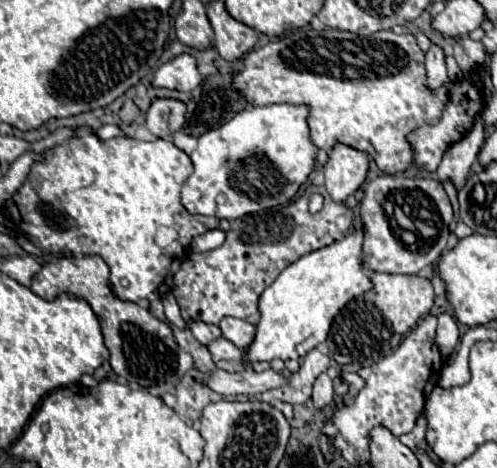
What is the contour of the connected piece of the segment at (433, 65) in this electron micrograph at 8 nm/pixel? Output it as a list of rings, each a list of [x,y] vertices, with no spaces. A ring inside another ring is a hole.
[[[433,44],[425,54],[425,68],[427,68],[427,86],[431,90],[437,90],[449,82],[447,68],[445,68],[445,54],[439,46]]]

